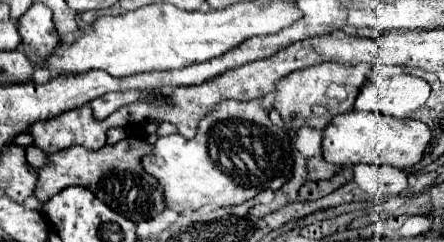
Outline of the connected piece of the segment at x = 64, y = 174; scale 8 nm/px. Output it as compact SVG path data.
M126 137L116 145L104 145L98 151L86 147L62 149L50 155L50 163L38 171L38 185L34 195L44 203L68 185L82 185L88 187L112 211L134 223L154 219L166 209L166 199L162 197L162 191L158 191L158 181L142 167L142 157L150 151L152 145L138 141L136 137Z

